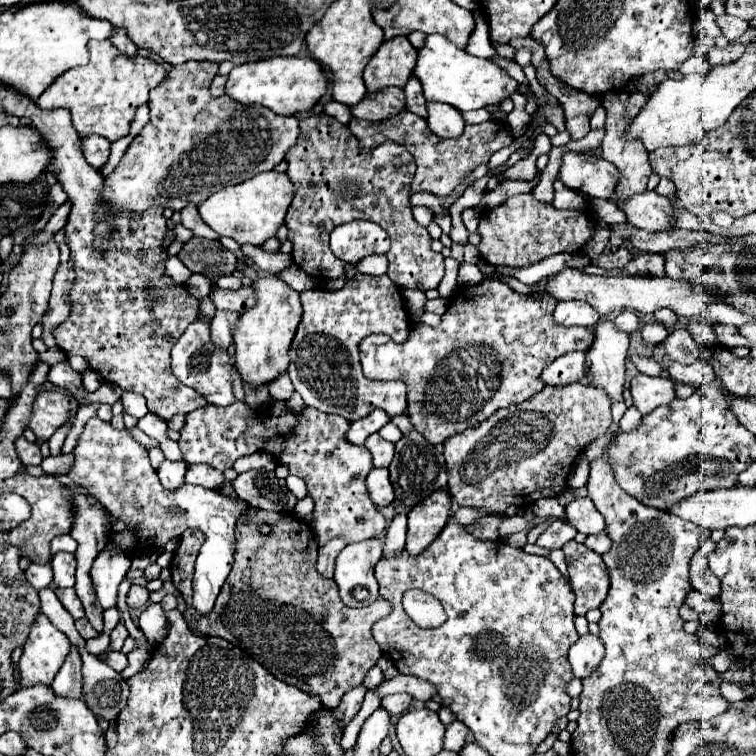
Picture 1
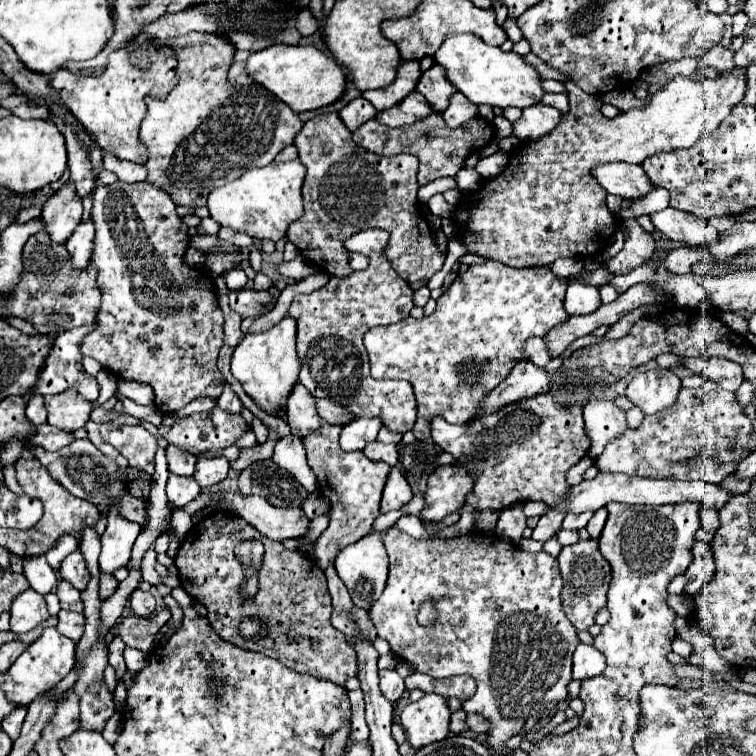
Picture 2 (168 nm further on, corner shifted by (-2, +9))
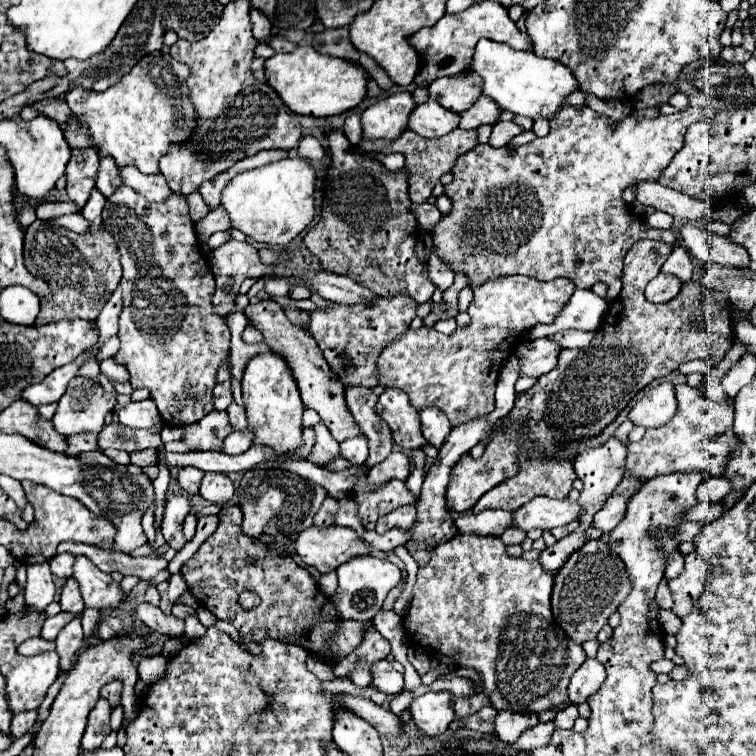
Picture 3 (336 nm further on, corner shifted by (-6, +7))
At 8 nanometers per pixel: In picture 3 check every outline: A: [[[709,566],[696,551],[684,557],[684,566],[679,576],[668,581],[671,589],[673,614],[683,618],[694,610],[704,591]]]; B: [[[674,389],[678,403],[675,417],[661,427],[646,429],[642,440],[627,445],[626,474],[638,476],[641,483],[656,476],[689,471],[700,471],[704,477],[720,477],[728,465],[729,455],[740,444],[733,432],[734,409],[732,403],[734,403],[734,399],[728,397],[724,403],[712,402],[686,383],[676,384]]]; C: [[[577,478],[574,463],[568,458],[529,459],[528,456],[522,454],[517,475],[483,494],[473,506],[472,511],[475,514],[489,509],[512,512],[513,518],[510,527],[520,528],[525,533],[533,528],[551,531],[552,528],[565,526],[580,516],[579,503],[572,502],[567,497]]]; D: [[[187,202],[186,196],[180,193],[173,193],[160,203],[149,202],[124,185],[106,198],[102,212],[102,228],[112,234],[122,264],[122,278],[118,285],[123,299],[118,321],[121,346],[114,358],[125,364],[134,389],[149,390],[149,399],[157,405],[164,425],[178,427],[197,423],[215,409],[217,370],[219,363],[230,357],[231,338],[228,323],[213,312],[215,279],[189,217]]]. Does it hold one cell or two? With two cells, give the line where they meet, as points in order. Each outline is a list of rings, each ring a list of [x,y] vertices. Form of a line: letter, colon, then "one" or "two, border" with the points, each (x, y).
A: one
B: one
C: two, border (567, 498), (557, 499), (536, 495), (511, 511)
D: one

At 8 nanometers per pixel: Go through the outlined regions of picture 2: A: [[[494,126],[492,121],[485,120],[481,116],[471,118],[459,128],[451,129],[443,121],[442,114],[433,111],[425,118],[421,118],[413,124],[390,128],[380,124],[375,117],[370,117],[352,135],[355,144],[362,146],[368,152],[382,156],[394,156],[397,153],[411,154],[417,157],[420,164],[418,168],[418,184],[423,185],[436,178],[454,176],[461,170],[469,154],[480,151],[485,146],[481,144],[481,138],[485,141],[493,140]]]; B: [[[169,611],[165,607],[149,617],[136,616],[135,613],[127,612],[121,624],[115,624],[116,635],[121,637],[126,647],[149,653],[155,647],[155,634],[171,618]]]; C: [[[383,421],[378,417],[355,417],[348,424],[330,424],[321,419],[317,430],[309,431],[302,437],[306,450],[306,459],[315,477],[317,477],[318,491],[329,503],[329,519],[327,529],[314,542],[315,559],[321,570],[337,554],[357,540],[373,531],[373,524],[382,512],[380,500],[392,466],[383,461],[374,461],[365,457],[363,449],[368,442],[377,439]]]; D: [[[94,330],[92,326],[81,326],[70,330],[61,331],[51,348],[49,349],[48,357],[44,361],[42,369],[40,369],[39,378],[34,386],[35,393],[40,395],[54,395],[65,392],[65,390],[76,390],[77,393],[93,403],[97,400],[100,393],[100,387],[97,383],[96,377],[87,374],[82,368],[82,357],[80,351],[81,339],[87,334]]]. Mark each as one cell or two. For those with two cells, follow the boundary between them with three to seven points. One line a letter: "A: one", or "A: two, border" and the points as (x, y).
A: one
B: one
C: two, border (342, 425), (339, 434), (340, 447), (346, 451), (362, 450)
D: one

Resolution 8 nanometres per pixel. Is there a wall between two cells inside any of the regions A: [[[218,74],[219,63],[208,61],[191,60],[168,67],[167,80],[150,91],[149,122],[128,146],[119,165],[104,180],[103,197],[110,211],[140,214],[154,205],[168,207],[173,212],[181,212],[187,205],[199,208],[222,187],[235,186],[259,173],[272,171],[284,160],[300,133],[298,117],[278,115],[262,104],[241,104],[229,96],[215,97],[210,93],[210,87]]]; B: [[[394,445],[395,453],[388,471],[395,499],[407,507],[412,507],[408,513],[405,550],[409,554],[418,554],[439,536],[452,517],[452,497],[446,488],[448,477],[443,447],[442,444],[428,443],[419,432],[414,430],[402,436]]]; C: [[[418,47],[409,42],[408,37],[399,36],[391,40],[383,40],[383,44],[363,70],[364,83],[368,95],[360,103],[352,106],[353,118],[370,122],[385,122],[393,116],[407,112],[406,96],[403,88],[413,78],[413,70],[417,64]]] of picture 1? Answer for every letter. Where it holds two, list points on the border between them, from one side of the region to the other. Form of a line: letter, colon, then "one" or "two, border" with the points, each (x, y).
A: one
B: two, border (445, 488), (438, 488), (431, 492), (412, 507)
C: two, border (402, 88), (389, 86), (378, 92), (368, 94)

